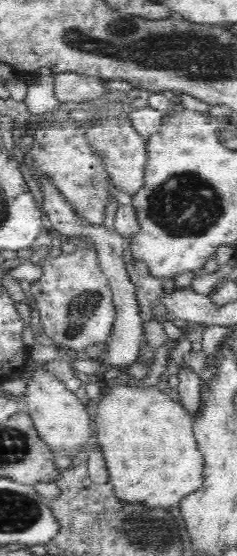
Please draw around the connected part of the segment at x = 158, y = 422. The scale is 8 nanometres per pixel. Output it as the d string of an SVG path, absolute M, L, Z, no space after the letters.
M113 385L103 392L94 421L109 482L124 503L169 508L203 485L204 456L195 440L193 417L175 397L156 386Z

